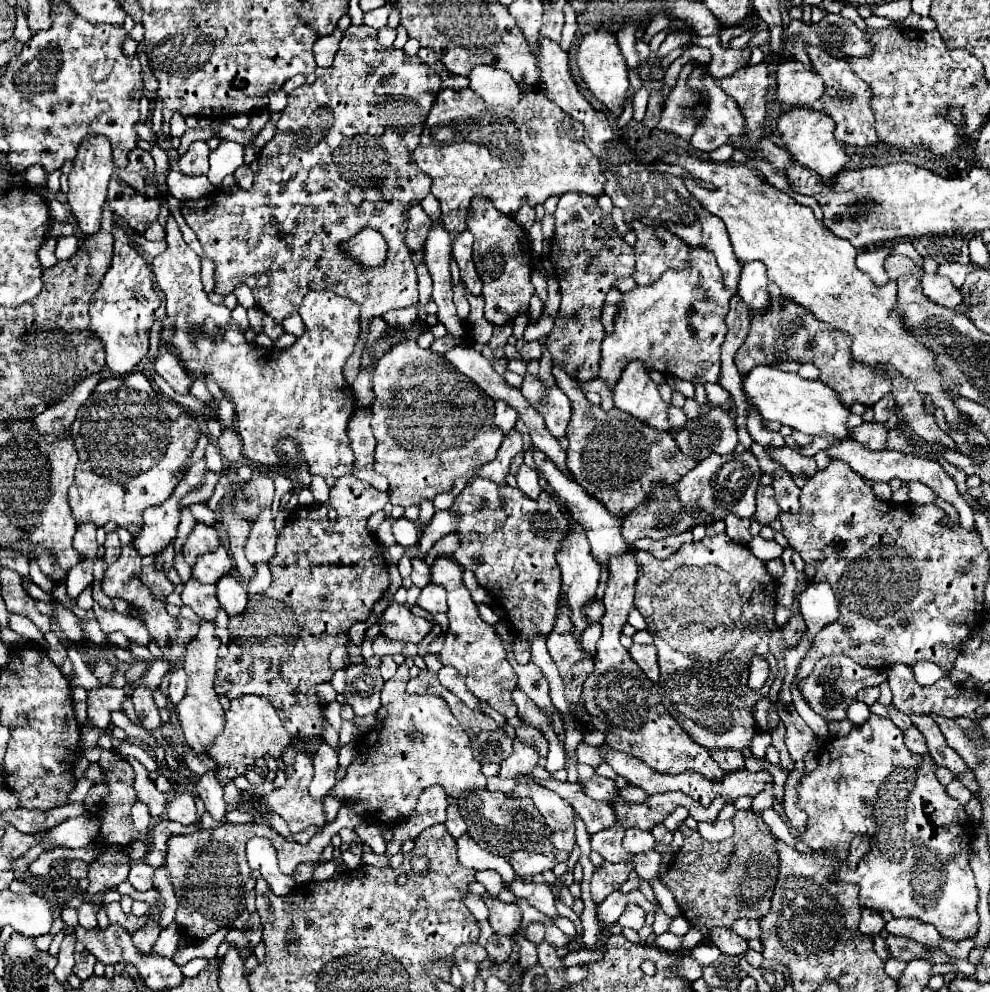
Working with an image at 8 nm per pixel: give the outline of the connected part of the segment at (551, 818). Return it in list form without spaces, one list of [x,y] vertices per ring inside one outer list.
[[[516,782],[514,796],[530,796],[544,816],[546,826],[552,830],[550,842],[556,850],[570,854],[574,850],[574,808],[570,802],[560,798],[556,792],[534,784],[534,782]]]

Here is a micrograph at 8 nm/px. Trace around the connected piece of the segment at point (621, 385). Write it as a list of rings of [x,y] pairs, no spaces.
[[[630,362],[618,380],[618,386],[612,390],[614,406],[640,418],[652,428],[670,430],[668,424],[668,404],[662,402],[658,386],[652,382],[650,374],[640,366],[640,362]]]

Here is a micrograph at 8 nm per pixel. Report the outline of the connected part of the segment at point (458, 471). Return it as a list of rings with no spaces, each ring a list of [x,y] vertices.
[[[404,340],[400,344],[396,344],[392,350],[388,350],[374,366],[374,378],[372,378],[372,388],[374,388],[374,394],[376,394],[376,400],[372,404],[372,432],[374,432],[374,438],[376,438],[376,452],[374,452],[374,466],[380,474],[384,474],[390,482],[390,502],[396,504],[396,506],[416,506],[420,504],[422,500],[434,500],[440,492],[444,490],[452,490],[454,486],[454,480],[458,476],[464,476],[468,474],[470,470],[476,470],[488,462],[492,462],[496,458],[496,452],[504,440],[504,434],[498,430],[498,426],[494,426],[494,400],[484,394],[484,390],[480,390],[476,384],[472,384],[470,378],[464,378],[464,374],[460,374],[454,366],[448,366],[448,362],[444,362],[444,358],[440,358],[440,354],[432,352],[432,350],[422,350],[416,340]]]

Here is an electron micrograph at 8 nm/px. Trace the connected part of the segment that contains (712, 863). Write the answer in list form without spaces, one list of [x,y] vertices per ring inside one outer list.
[[[736,810],[734,816],[734,834],[732,838],[724,842],[706,842],[700,838],[698,832],[688,830],[686,826],[680,826],[684,834],[684,846],[678,854],[674,854],[668,872],[662,876],[662,884],[670,888],[670,892],[676,898],[676,904],[680,908],[680,914],[690,922],[690,926],[698,928],[702,932],[702,942],[710,942],[712,928],[724,926],[730,928],[736,920],[760,920],[770,910],[770,898],[778,876],[778,856],[776,850],[772,850],[772,834],[768,826],[752,814],[750,810]]]

